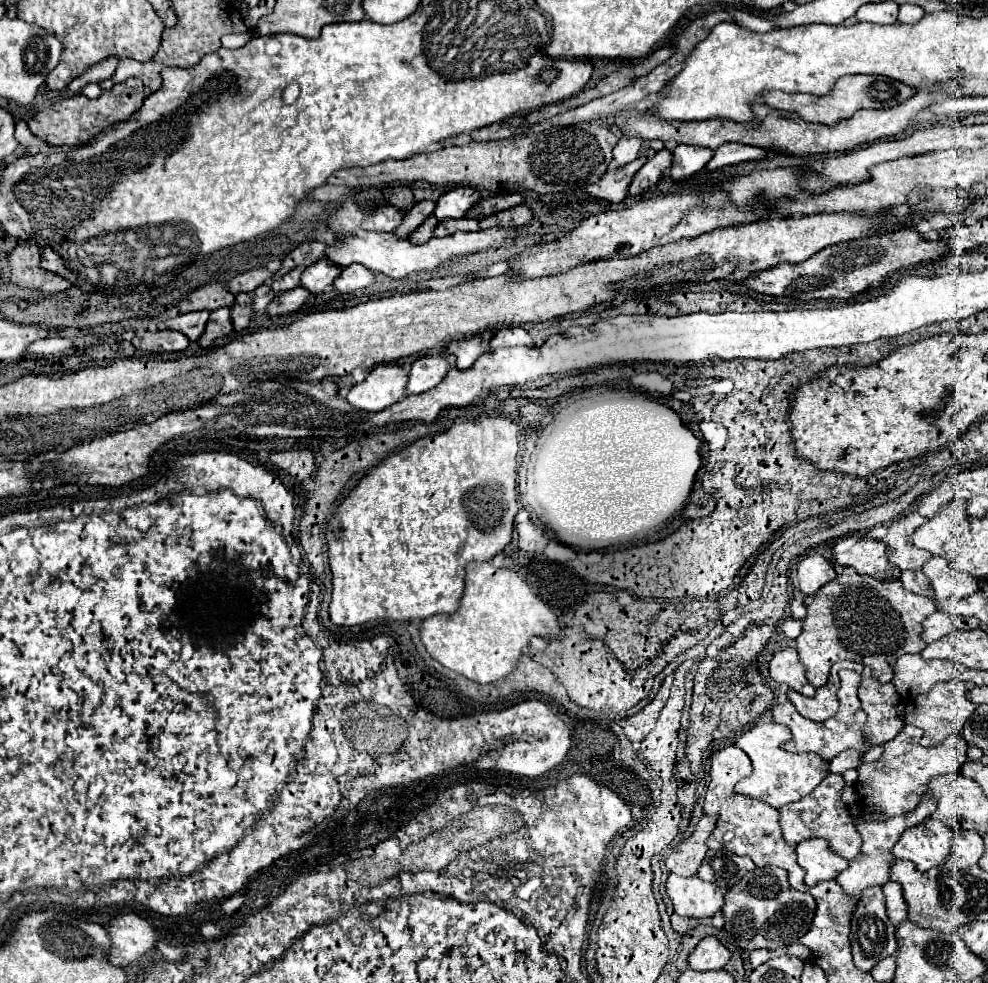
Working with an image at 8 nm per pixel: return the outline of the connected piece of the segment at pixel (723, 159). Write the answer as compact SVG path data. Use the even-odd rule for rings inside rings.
M725 144L725 146L719 146L719 150L715 150L715 154L709 160L709 164L705 166L705 170L713 172L713 170L723 168L727 164L739 164L739 162L747 162L747 160L759 160L763 156L765 156L765 150L761 150L757 146Z

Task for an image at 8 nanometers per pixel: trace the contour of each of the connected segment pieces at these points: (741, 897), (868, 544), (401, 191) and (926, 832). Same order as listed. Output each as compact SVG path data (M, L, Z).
M755 868L745 874L737 886L725 894L725 930L733 942L745 950L753 952L759 948L777 950L797 942L811 928L815 916L815 900L807 892L795 890L787 882L787 874L781 868Z
M859 540L851 550L835 556L839 566L851 566L859 574L869 574L881 580L895 580L901 570L887 560L885 542L881 540Z
M393 186L393 188L387 188L383 194L385 194L385 200L401 212L411 210L411 206L415 204L411 188L407 188L407 186Z
M929 822L909 828L901 834L899 842L893 846L893 854L899 860L909 860L917 870L927 872L929 868L945 862L949 858L953 832L943 822Z

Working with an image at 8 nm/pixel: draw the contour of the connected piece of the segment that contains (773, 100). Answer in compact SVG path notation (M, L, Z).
M845 76L845 78L837 80L831 94L825 96L825 98L817 98L817 96L805 93L787 94L781 91L769 91L763 93L763 99L771 108L785 110L785 112L795 112L805 122L817 122L817 124L833 126L841 118L851 118L861 108L897 106L903 100L911 98L913 94L915 94L915 88L905 86L905 84L901 84L893 78L887 78L887 76Z

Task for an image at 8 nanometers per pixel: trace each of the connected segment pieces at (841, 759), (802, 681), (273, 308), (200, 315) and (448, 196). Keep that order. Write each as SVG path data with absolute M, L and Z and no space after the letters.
M847 750L845 754L839 754L829 762L829 772L845 772L849 768L855 768L861 762L861 754L853 754L853 750Z
M785 648L773 656L771 664L769 664L769 674L775 682L787 684L789 688L793 688L795 692L799 692L803 696L815 694L815 688L805 678L805 670L799 664L795 648Z
M293 288L293 290L287 290L287 292L281 292L273 298L273 302L267 306L267 312L271 316L277 316L277 314L291 314L291 312L297 312L305 300L309 298L311 294L305 290L305 288Z
M189 312L189 314L181 314L177 318L159 322L159 330L177 330L177 332L185 334L191 342L197 342L205 330L207 318L209 318L209 312Z
M465 188L465 190L449 190L445 192L439 200L437 200L437 208L435 208L435 216L439 222L447 220L447 218L463 218L465 212L475 206L481 200L479 192L473 188Z

